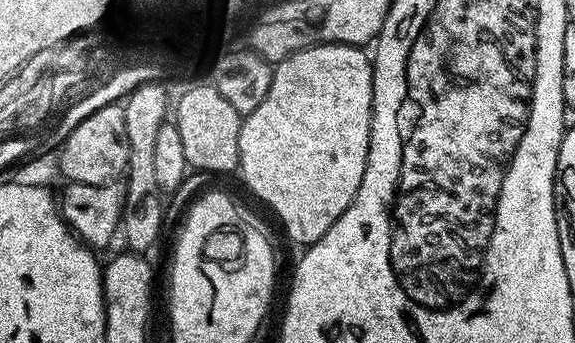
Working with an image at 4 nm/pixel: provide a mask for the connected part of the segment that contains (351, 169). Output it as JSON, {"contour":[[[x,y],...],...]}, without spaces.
{"contour":[[[320,42],[319,47],[308,45],[297,53],[285,57],[280,63],[274,64],[271,73],[271,84],[269,93],[265,93],[265,101],[253,109],[242,120],[239,128],[239,166],[238,170],[243,171],[243,179],[247,182],[247,187],[263,203],[268,203],[275,210],[277,218],[283,222],[283,227],[287,230],[287,235],[295,243],[310,245],[319,240],[329,228],[345,213],[345,209],[353,201],[357,189],[363,180],[365,165],[367,164],[367,154],[369,153],[369,141],[371,140],[371,98],[373,97],[373,63],[368,52],[362,47],[351,47],[348,43],[325,43]]]}

